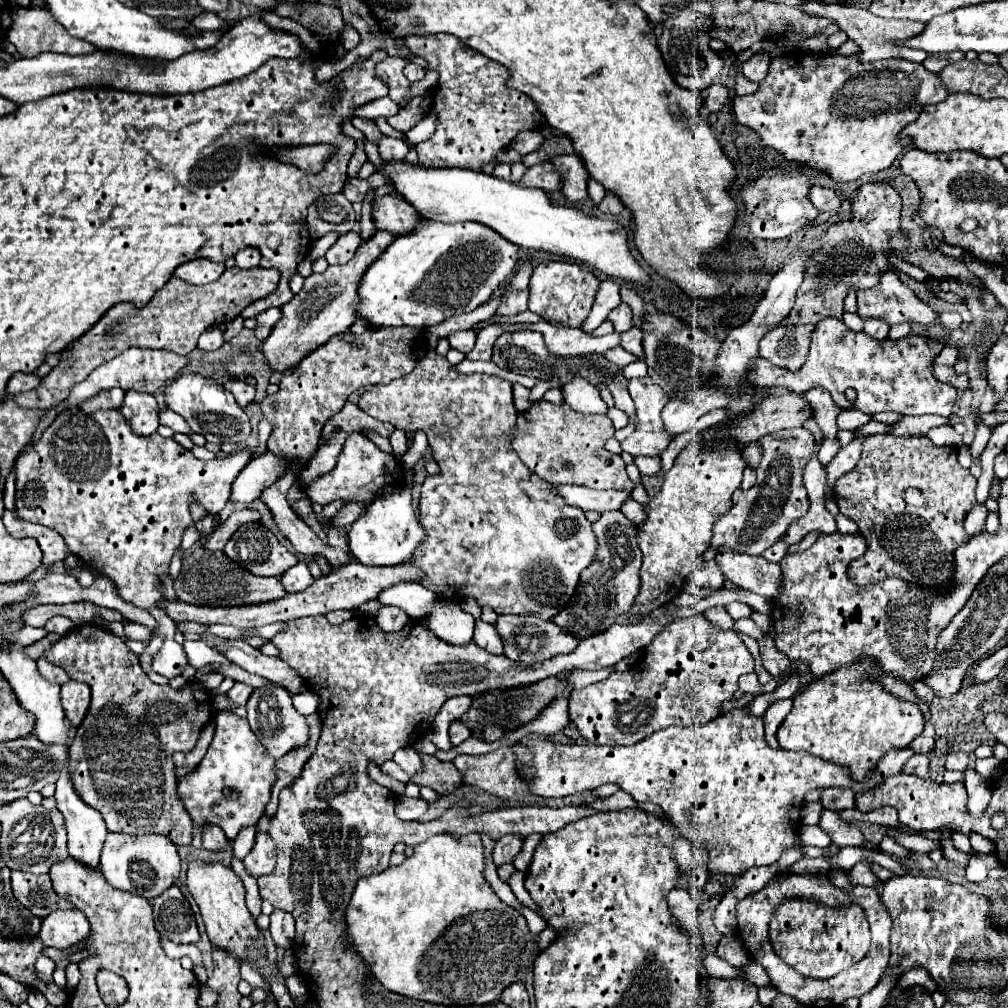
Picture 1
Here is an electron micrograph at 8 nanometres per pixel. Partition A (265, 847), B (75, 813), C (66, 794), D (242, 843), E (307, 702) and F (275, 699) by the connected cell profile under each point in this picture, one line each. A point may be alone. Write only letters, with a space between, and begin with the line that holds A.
A
B C
D
E
F

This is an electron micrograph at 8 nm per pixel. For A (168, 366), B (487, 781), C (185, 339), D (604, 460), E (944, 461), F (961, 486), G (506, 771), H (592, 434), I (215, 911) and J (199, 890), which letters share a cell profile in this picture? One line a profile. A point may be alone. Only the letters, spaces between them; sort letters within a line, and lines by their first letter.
A
B G
C
D H
E F
I J

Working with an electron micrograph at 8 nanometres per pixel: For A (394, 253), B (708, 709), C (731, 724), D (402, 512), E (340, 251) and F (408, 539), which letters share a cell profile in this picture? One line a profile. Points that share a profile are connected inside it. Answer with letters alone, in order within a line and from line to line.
A
B
C
D F
E

